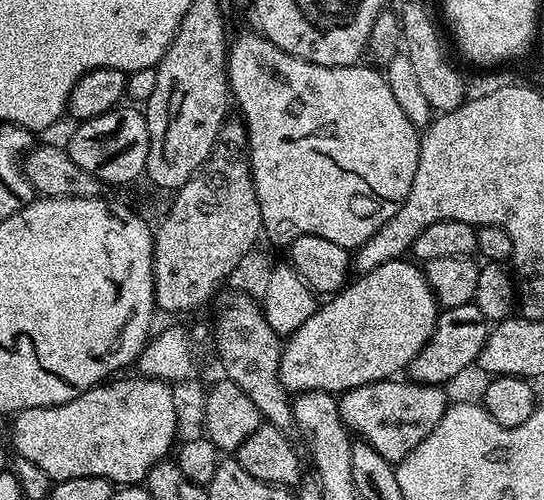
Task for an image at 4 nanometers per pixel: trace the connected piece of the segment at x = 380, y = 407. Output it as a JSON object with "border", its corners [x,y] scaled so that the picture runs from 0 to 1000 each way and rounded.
{"border":[[[750,756],[699,760],[675,772],[625,786],[619,810],[627,840],[643,866],[654,868],[717,924],[733,924],[807,852],[822,814],[816,774],[768,768]]]}

